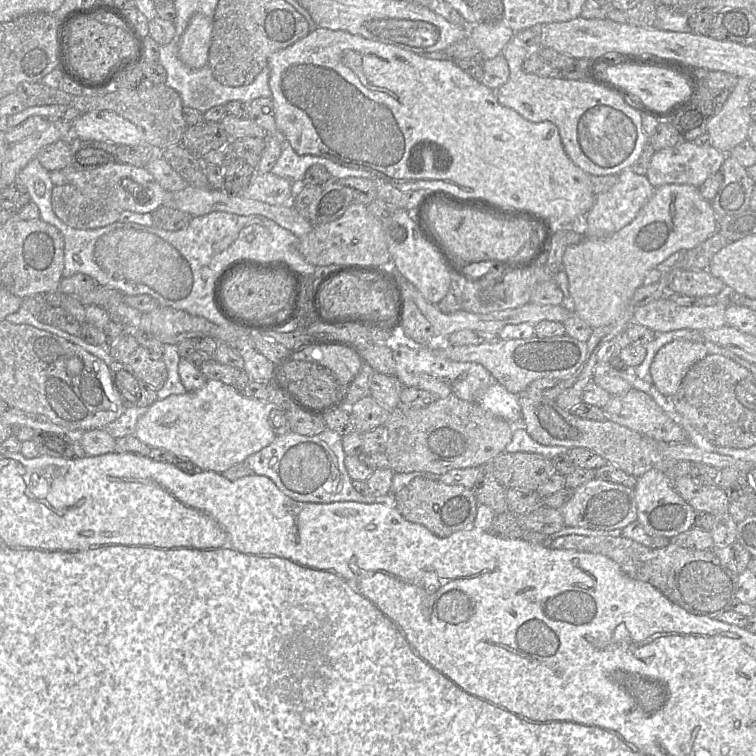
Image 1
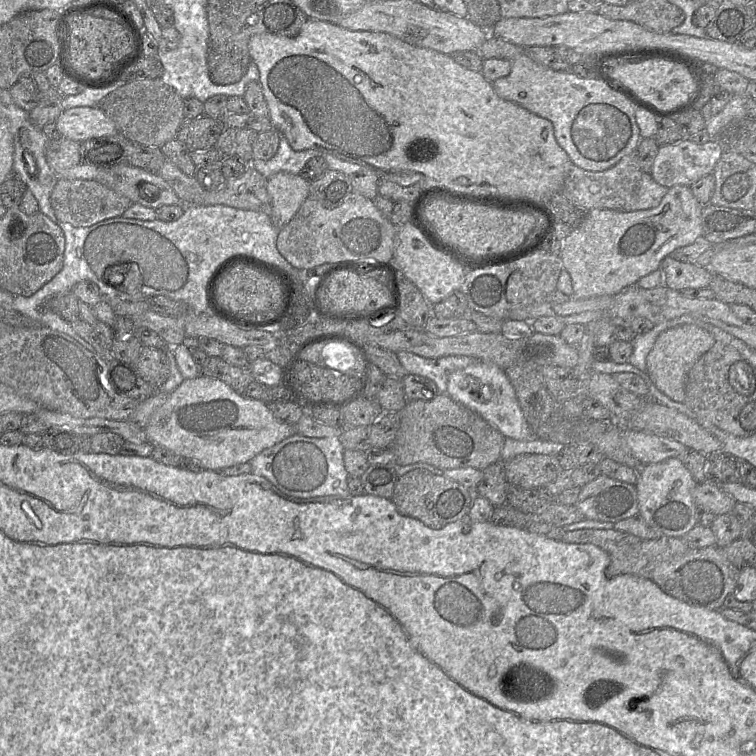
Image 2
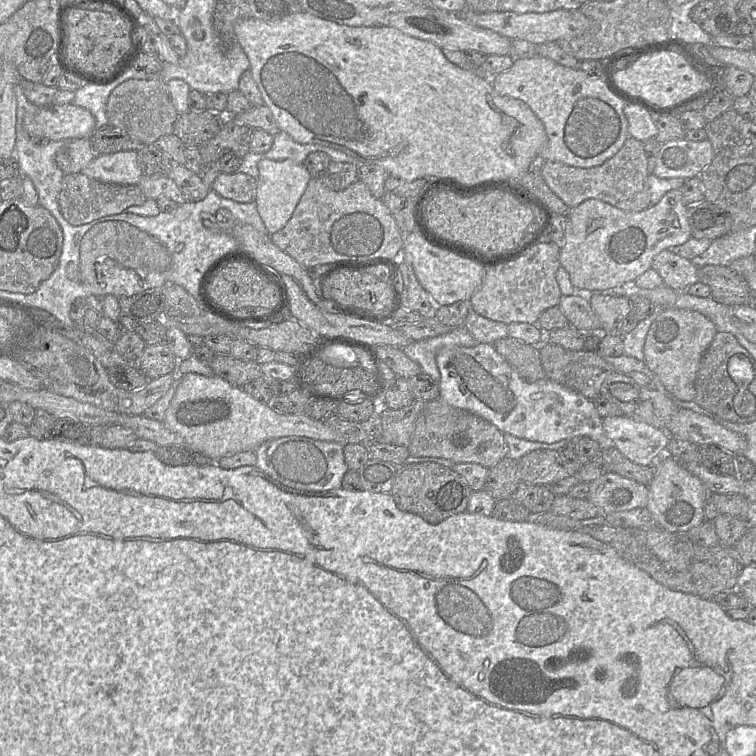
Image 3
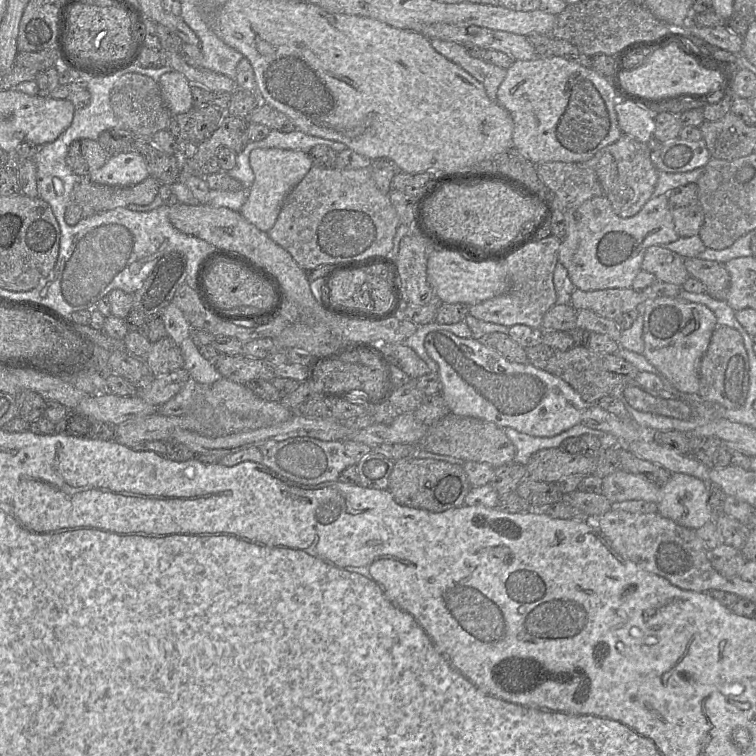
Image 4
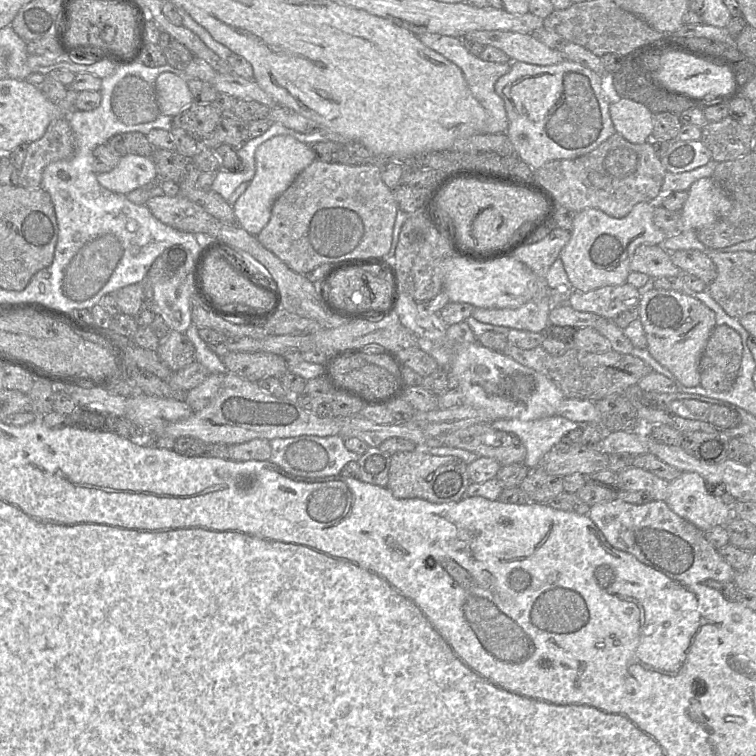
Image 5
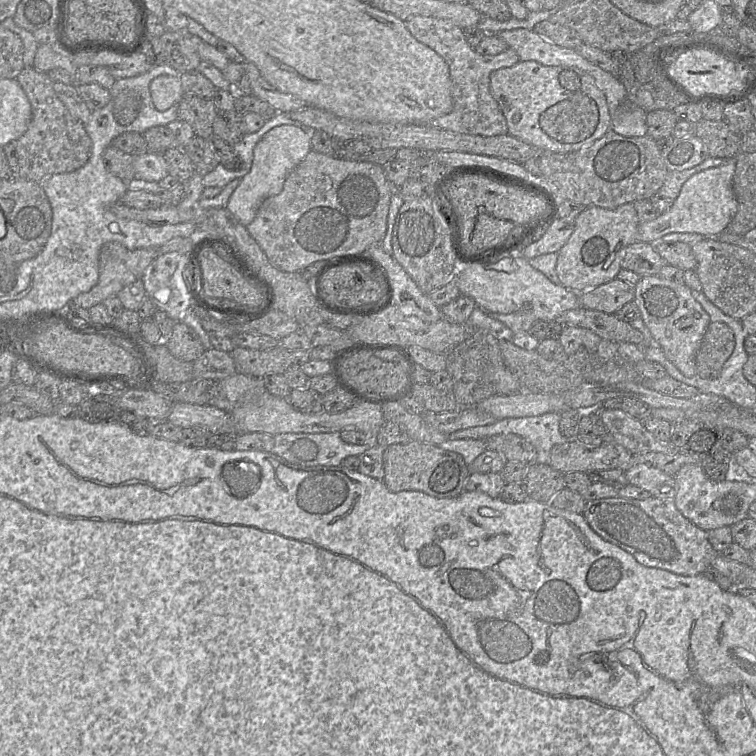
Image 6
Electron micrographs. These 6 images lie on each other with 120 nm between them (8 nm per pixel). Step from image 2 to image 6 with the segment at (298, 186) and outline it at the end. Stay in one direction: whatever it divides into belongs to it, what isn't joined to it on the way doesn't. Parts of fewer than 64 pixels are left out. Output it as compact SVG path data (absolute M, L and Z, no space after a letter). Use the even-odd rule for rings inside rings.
M281 125L271 129L254 147L251 169L230 196L226 208L243 226L248 226L255 219L263 201L283 190L289 174L311 149L311 137L302 129L292 125Z

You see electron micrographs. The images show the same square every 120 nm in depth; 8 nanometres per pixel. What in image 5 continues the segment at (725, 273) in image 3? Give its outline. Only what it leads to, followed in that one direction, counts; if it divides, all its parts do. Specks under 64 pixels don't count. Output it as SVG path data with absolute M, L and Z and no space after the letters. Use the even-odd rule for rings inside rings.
M695 249L677 250L671 252L670 257L673 264L680 269L681 273L696 276L707 286L717 276L716 266L704 252Z

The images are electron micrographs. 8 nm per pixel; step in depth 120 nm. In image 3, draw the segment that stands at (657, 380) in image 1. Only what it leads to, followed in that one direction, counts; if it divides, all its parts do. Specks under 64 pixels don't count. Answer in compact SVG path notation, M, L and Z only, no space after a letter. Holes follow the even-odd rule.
M675 307L658 308L646 337L644 363L677 399L694 401L700 360L717 332L715 324L700 312Z

